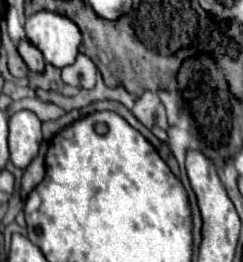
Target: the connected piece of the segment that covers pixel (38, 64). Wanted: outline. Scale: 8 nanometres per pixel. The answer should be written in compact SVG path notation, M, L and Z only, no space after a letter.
M23 39L23 41L19 43L19 55L21 55L23 61L27 63L29 71L33 71L33 73L43 73L43 69L45 69L43 55L41 55L41 51L35 49L27 39Z

